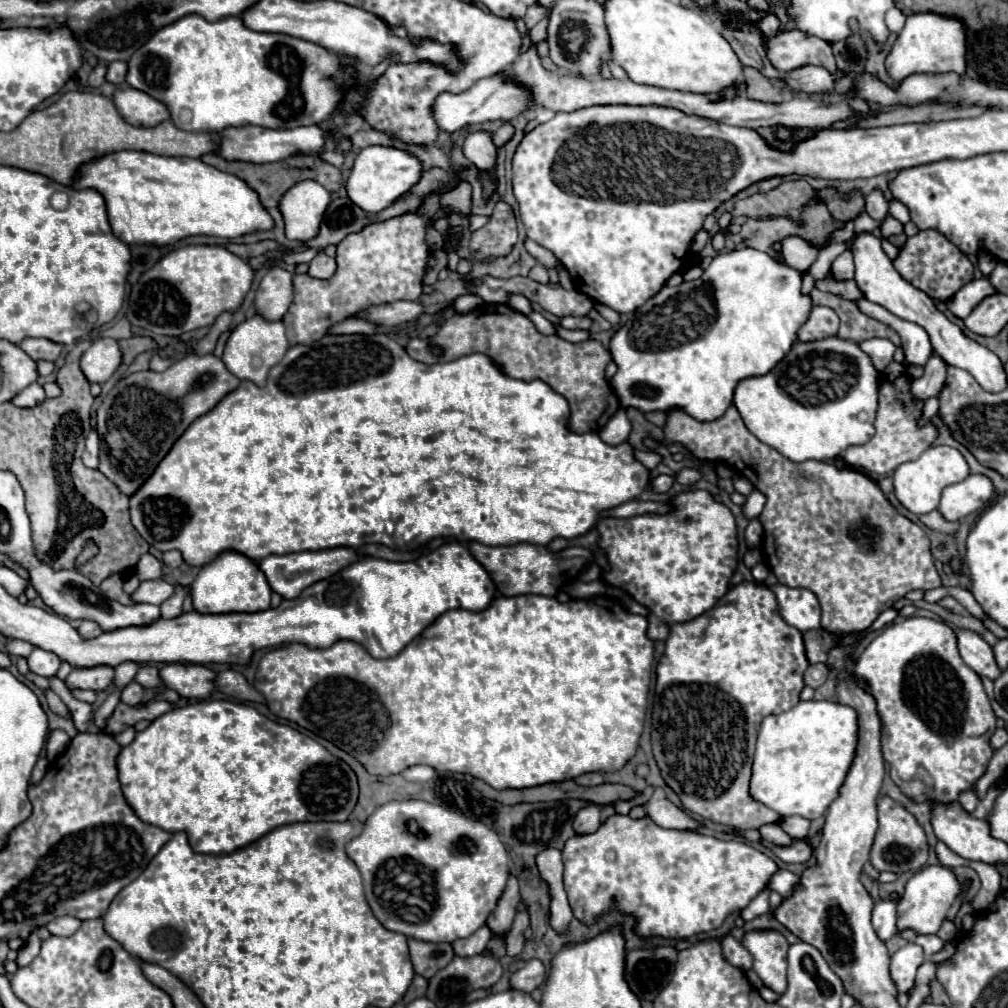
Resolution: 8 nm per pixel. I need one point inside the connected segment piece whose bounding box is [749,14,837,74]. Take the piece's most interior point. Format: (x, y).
(787, 50)

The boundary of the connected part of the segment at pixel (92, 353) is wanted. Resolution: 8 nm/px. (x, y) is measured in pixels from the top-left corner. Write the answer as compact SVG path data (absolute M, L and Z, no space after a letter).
M97 338L81 356L81 370L91 384L107 382L119 368L121 350L113 338Z

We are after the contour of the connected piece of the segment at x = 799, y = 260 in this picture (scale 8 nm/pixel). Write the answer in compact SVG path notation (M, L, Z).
M787 236L783 238L783 258L785 264L797 272L807 272L809 266L819 256L819 246L811 244L809 240L801 236Z

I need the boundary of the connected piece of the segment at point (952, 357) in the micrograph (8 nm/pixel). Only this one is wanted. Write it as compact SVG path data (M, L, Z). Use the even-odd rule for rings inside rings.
M861 232L853 238L853 258L855 258L855 282L859 286L859 290L863 292L863 296L883 308L887 308L889 312L893 312L895 316L909 320L913 324L919 324L931 338L933 350L949 364L949 366L957 366L967 370L985 390L1001 390L1005 388L1005 372L1003 372L1003 364L1001 360L987 350L985 346L977 344L975 340L967 338L959 326L955 326L943 312L939 312L933 304L933 300L929 300L929 296L917 288L913 288L909 282L905 282L901 278L901 274L893 268L893 262L889 260L889 256L883 252L881 248L881 240L877 236L873 236L871 232Z

